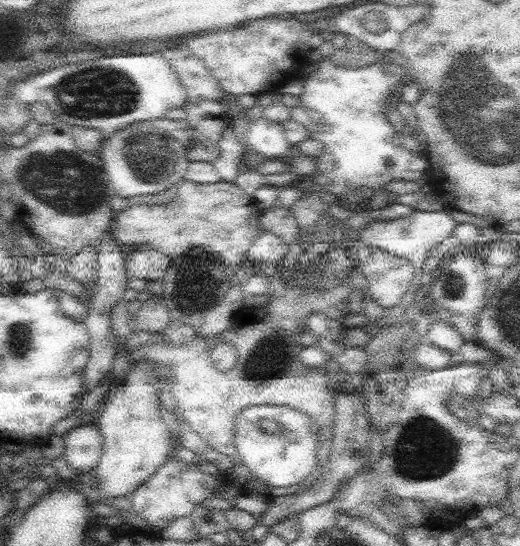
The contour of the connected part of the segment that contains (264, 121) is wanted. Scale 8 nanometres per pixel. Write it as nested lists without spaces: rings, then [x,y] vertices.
[[[265,116],[251,122],[247,144],[257,152],[257,160],[273,160],[289,156],[289,146],[291,146],[285,138],[283,124],[271,122]]]

